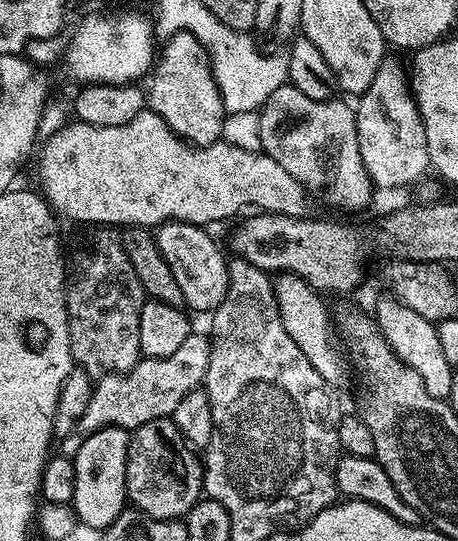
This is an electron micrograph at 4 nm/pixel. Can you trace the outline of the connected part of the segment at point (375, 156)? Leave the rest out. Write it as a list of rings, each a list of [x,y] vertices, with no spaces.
[[[393,56],[382,59],[376,80],[357,99],[354,119],[360,154],[375,187],[394,190],[397,186],[410,186],[425,170],[431,169],[422,113],[412,93],[407,67],[405,70]]]

